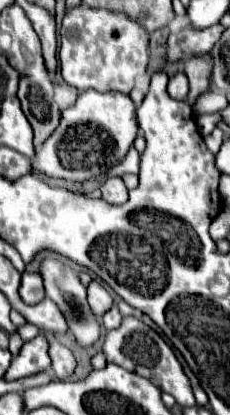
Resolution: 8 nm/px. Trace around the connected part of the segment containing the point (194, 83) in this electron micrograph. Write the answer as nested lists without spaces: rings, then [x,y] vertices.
[[[194,55],[184,61],[184,73],[189,81],[188,103],[192,106],[198,96],[211,88],[212,55]]]

